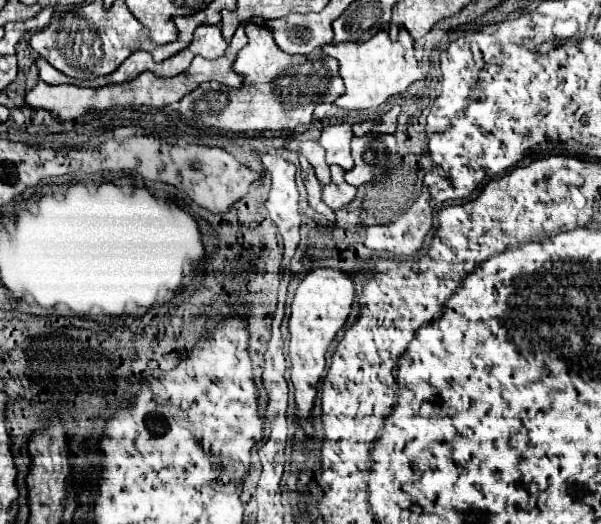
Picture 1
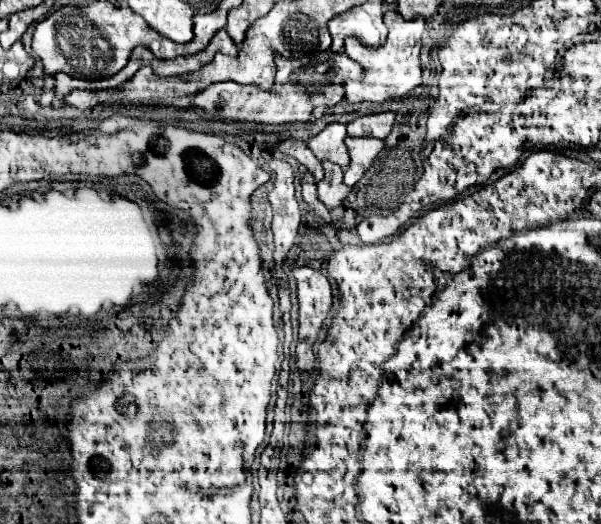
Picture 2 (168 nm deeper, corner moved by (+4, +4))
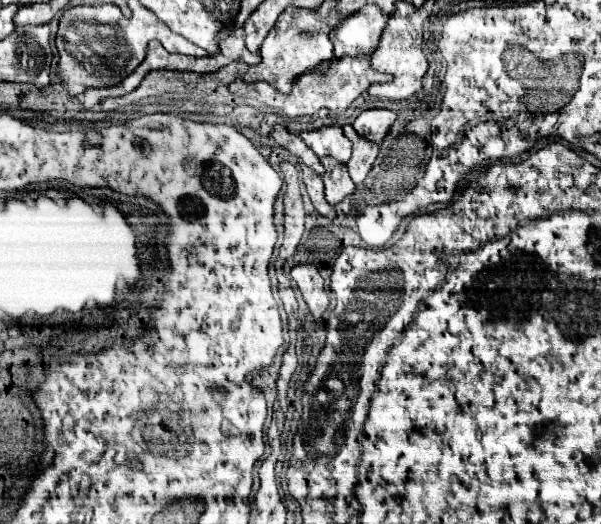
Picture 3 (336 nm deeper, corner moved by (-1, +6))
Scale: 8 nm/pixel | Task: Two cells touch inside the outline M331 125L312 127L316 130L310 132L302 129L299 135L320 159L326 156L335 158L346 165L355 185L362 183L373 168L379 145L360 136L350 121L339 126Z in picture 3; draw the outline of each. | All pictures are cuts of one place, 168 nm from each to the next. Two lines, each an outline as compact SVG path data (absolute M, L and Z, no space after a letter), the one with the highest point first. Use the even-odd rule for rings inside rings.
M351 122L342 124L346 138L352 143L352 152L346 168L354 184L360 184L372 170L374 162L379 153L379 145L373 144L363 136L360 136Z
M332 123L312 127L316 130L310 130L310 132L303 132L304 129L302 129L299 135L320 159L330 156L346 165L351 157L352 143L346 138L342 125L331 125Z

